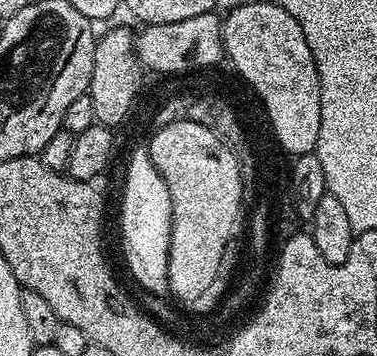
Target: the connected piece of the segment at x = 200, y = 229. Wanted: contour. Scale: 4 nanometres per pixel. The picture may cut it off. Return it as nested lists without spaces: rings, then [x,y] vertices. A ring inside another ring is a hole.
[[[169,125],[166,133],[158,133],[158,141],[149,145],[151,161],[155,164],[156,171],[163,176],[164,183],[167,184],[168,194],[171,195],[171,235],[170,235],[170,262],[167,265],[167,275],[169,281],[173,283],[177,293],[182,293],[182,297],[194,297],[194,293],[202,293],[206,285],[210,285],[210,277],[214,277],[214,269],[218,269],[218,261],[223,256],[222,244],[226,237],[230,237],[230,228],[236,227],[236,214],[238,213],[238,169],[234,169],[234,161],[230,161],[230,153],[206,133],[206,129],[198,129],[198,125]]]

